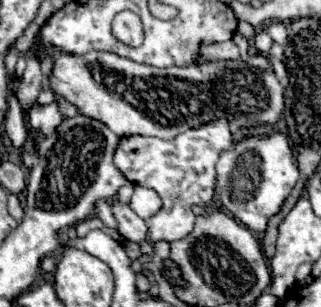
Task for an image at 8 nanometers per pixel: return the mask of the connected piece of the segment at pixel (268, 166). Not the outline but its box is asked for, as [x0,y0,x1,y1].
[216,132,300,232]

